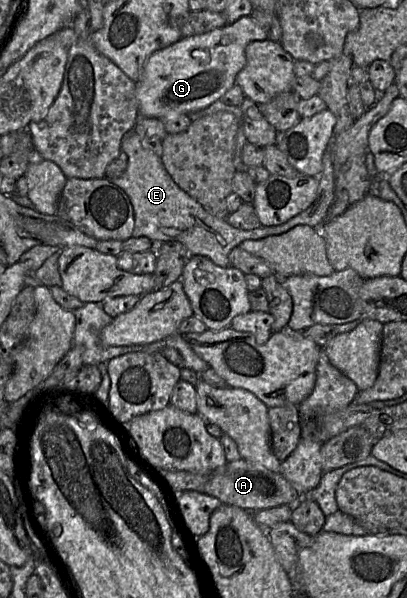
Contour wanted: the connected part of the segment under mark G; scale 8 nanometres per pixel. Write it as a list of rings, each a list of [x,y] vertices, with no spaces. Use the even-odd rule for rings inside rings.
[[[243,16],[232,24],[210,32],[182,37],[154,52],[145,61],[142,75],[136,82],[138,115],[162,119],[168,114],[188,114],[208,107],[236,84],[237,74],[246,64],[246,46],[252,41],[264,41],[267,38],[267,33],[251,16]],[[198,49],[209,54],[207,63],[193,57],[193,51]]]

